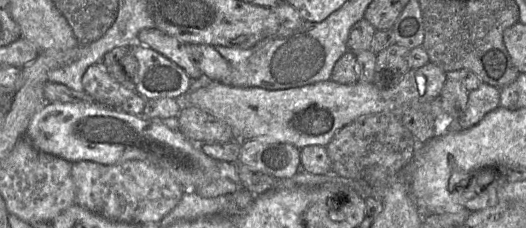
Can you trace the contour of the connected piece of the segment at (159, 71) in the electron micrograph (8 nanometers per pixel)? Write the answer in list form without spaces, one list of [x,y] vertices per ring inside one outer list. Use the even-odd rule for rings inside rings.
[[[138,42],[132,50],[139,65],[135,89],[145,99],[178,99],[190,92],[192,79],[176,63]]]

